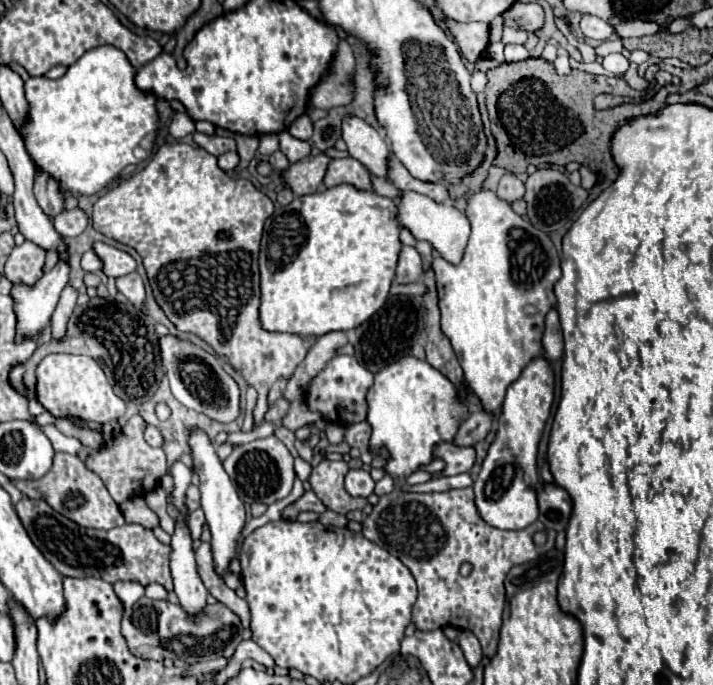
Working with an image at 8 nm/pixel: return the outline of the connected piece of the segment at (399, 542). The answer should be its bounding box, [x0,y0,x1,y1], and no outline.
[363,488,555,656]

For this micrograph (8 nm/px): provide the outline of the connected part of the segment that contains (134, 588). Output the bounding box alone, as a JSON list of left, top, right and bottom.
[115,582,143,608]

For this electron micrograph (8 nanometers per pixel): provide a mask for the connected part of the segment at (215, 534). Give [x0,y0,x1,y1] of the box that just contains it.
[189,430,245,578]

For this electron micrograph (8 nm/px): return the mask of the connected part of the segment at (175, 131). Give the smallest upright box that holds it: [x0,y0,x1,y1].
[169,112,195,140]

